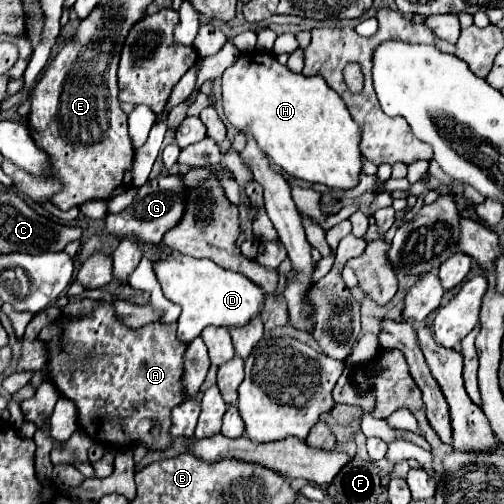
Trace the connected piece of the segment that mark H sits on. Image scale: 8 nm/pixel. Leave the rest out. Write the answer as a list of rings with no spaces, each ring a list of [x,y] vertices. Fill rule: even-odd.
[[[241,53],[238,61],[230,65],[222,75],[222,101],[226,119],[238,131],[250,133],[256,139],[258,147],[288,175],[340,189],[350,189],[358,183],[358,175],[362,169],[358,149],[360,129],[352,121],[346,103],[340,99],[336,91],[328,87],[324,77],[306,77],[302,73],[294,73],[288,69],[288,65],[280,65],[272,53]]]

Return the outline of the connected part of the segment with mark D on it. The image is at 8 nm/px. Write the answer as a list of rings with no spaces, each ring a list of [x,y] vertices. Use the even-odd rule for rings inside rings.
[[[168,253],[154,261],[154,271],[164,295],[182,307],[182,315],[178,319],[178,341],[182,343],[192,343],[208,325],[244,327],[264,309],[266,295],[254,281],[246,275],[222,269],[210,259]]]

